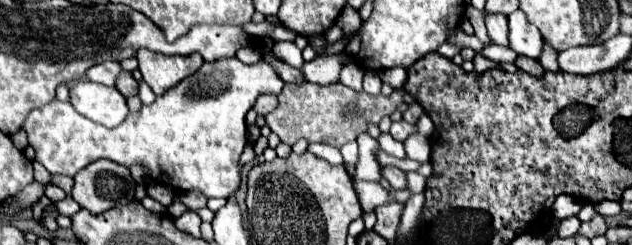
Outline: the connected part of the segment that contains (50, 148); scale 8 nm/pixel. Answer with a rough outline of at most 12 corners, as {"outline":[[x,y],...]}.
{"outline":[[204,63],[102,127],[58,99],[22,129],[74,177],[140,165],[176,191],[232,197],[244,117],[282,79]]}

